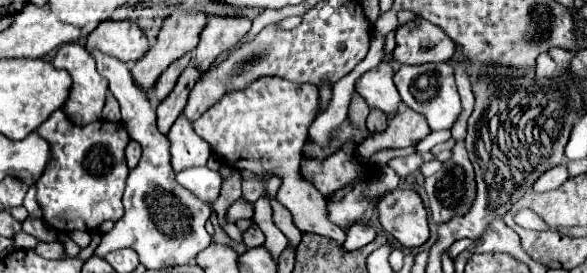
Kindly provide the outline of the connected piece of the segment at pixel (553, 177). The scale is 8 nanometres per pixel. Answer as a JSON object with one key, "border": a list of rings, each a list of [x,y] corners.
{"border":[[[561,164],[561,166],[555,166],[555,168],[551,168],[551,170],[547,170],[535,184],[533,184],[533,190],[535,192],[549,192],[549,190],[553,190],[553,188],[557,188],[559,184],[563,184],[565,180],[569,178],[569,174],[567,174],[567,168],[565,168],[565,164]]]}

